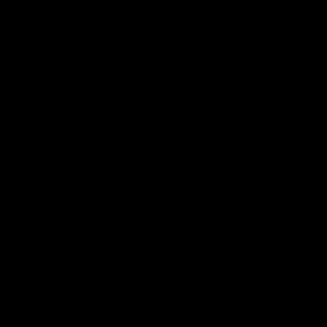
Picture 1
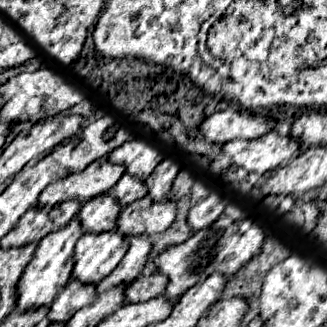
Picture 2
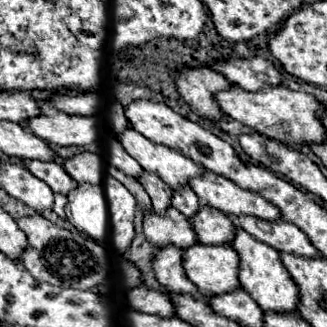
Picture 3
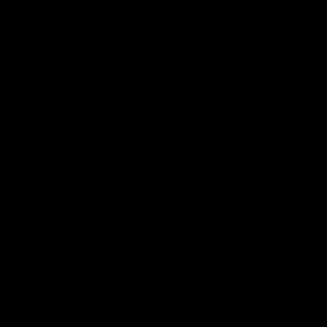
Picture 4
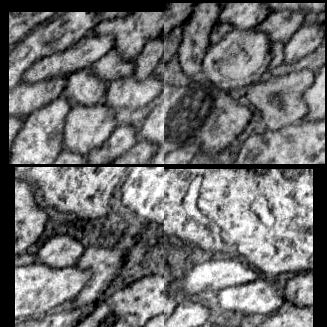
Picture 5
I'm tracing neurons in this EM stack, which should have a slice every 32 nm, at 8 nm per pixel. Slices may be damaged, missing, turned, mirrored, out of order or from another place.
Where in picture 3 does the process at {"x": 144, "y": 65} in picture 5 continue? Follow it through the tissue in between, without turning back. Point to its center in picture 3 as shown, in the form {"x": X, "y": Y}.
{"x": 160, "y": 194}

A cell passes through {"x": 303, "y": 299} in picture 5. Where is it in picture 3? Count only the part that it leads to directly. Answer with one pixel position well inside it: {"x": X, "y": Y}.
{"x": 15, "y": 107}

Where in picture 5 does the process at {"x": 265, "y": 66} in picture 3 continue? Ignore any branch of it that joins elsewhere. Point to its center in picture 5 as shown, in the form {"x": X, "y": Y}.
{"x": 63, "y": 251}

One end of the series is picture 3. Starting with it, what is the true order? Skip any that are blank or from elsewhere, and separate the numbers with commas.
3, 2, 5

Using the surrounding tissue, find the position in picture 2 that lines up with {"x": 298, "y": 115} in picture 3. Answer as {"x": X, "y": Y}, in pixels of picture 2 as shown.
{"x": 32, "y": 91}

